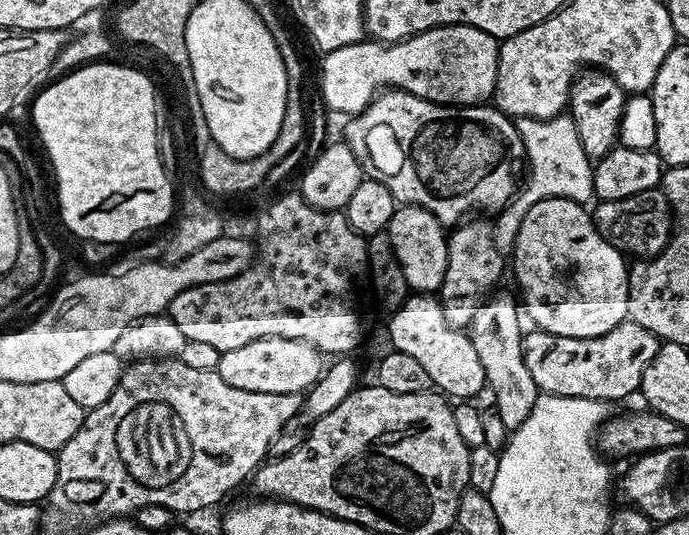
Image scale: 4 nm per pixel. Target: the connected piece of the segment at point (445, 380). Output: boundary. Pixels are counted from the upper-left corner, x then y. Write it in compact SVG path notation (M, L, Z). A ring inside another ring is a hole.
M412 294L409 295L408 300L403 304L399 311L391 315L392 320L388 324L388 336L392 339L391 347L393 349L410 354L416 359L426 371L430 374L433 385L445 397L453 398L460 402L468 402L481 391L486 388L486 381L484 379L484 367L482 366L482 358L478 358L478 350L474 350L472 345L471 335L467 331L452 328L446 322L446 316L443 313L443 307L440 305L439 299L432 294Z

